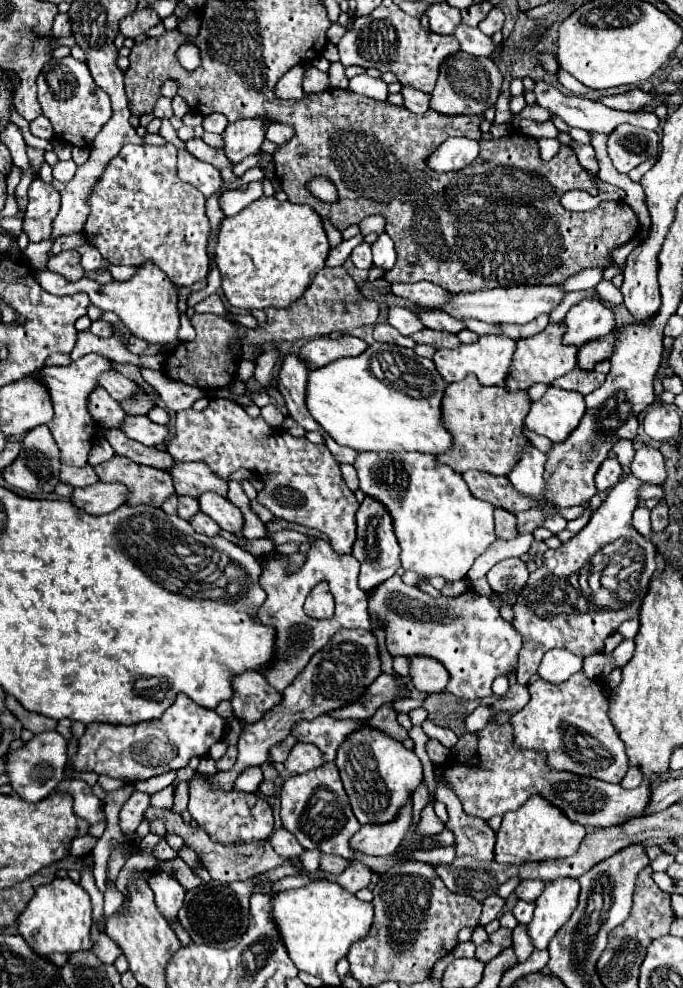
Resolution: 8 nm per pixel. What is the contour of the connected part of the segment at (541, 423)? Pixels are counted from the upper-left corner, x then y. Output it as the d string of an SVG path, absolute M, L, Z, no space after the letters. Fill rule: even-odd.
M549 387L547 393L531 405L531 411L525 417L525 427L559 443L575 431L583 419L583 411L585 397L581 393Z

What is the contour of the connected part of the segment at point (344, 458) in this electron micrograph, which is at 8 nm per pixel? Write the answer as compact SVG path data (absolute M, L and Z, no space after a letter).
M323 431L323 437L325 437L325 445L327 445L327 449L331 451L331 455L333 455L339 463L351 463L351 465L355 463L359 451L351 451L349 447L343 447L343 445L335 443L335 439L331 439L331 435L327 435L327 431Z

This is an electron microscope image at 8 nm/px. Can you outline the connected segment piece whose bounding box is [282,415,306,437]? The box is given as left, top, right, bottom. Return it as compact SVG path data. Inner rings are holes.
M288 415L284 418L282 429L294 437L304 437L306 433L306 430Z

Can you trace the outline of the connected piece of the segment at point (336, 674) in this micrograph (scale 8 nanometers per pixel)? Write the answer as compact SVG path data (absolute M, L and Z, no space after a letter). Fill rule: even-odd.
M359 629L339 631L335 637L329 639L327 647L323 647L317 655L311 657L309 665L303 669L299 679L295 679L295 683L291 683L291 687L285 689L283 701L271 711L267 711L267 715L259 723L251 723L243 727L237 743L241 755L237 757L235 767L225 773L219 771L213 781L217 783L219 789L225 791L233 789L235 777L249 765L261 765L267 759L267 751L271 749L271 745L287 737L293 723L301 719L315 719L321 713L329 713L359 701L365 695L367 687L379 675L381 675L381 661L379 661L375 635L371 631L359 631Z

